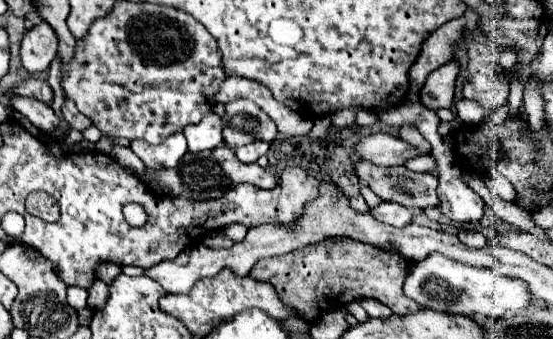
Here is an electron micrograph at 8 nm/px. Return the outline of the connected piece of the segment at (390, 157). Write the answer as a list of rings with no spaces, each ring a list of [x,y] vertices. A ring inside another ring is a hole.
[[[376,133],[364,137],[356,145],[356,153],[362,159],[370,159],[374,165],[404,165],[408,159],[418,155],[418,149],[400,137],[388,133]]]

